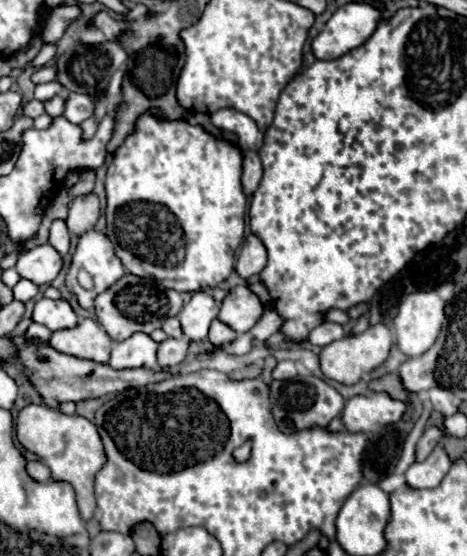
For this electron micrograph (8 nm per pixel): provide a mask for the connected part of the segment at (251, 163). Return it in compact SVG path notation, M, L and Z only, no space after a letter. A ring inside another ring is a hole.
M244 151L244 173L242 173L242 189L246 195L252 195L262 179L260 157L256 151Z

